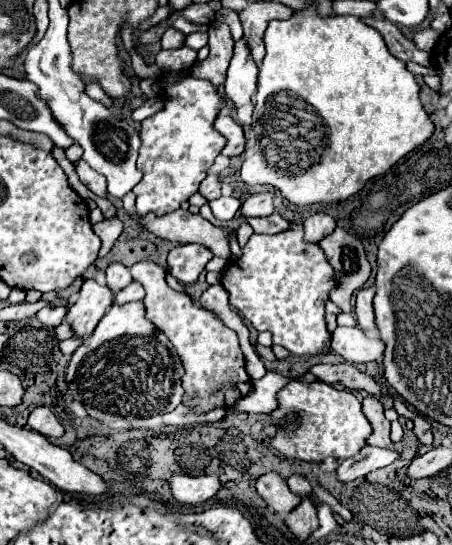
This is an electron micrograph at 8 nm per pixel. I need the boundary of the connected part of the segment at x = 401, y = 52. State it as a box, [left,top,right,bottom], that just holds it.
[364,17,432,65]

